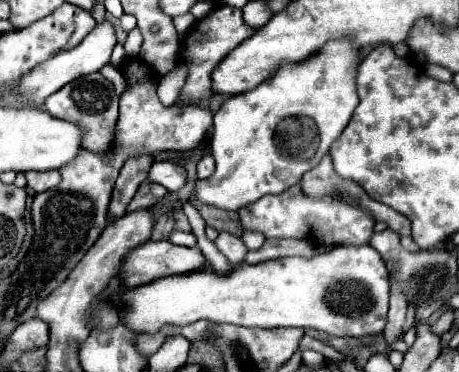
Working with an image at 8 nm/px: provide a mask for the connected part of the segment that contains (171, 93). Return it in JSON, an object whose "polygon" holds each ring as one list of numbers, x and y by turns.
{"polygon":[[178,65,176,69,172,69,172,73,168,73,166,77,160,79,158,83,158,97,164,105,174,105,178,101,178,93,180,93,180,85,184,83,184,75,186,69,182,65]]}

